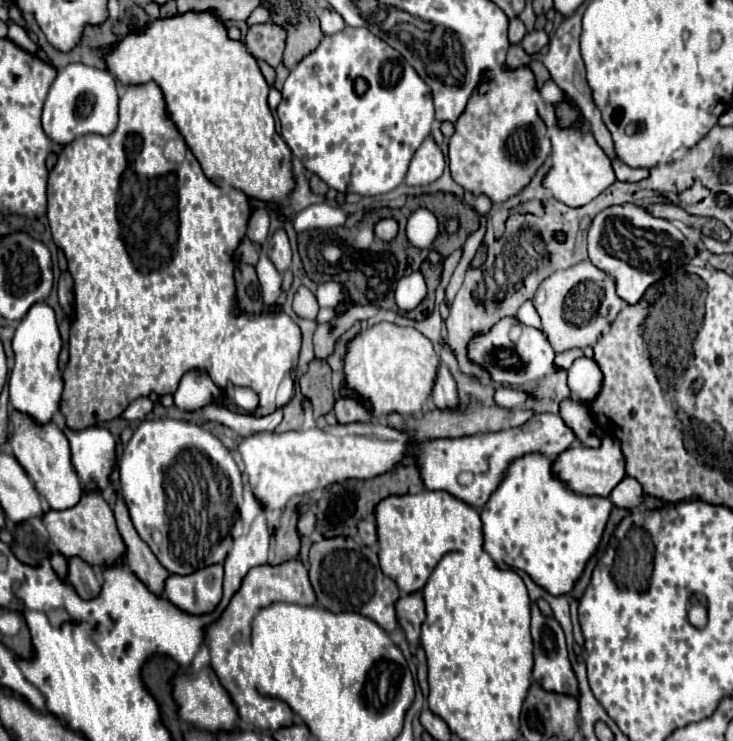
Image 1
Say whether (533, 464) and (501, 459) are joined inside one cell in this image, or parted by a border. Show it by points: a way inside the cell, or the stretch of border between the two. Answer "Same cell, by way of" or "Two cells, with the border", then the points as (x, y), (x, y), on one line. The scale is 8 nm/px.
Two cells, with the border (480, 511), (487, 504), (493, 492), (497, 491), (499, 484), (505, 479), (509, 466), (515, 460), (536, 453), (552, 459)

